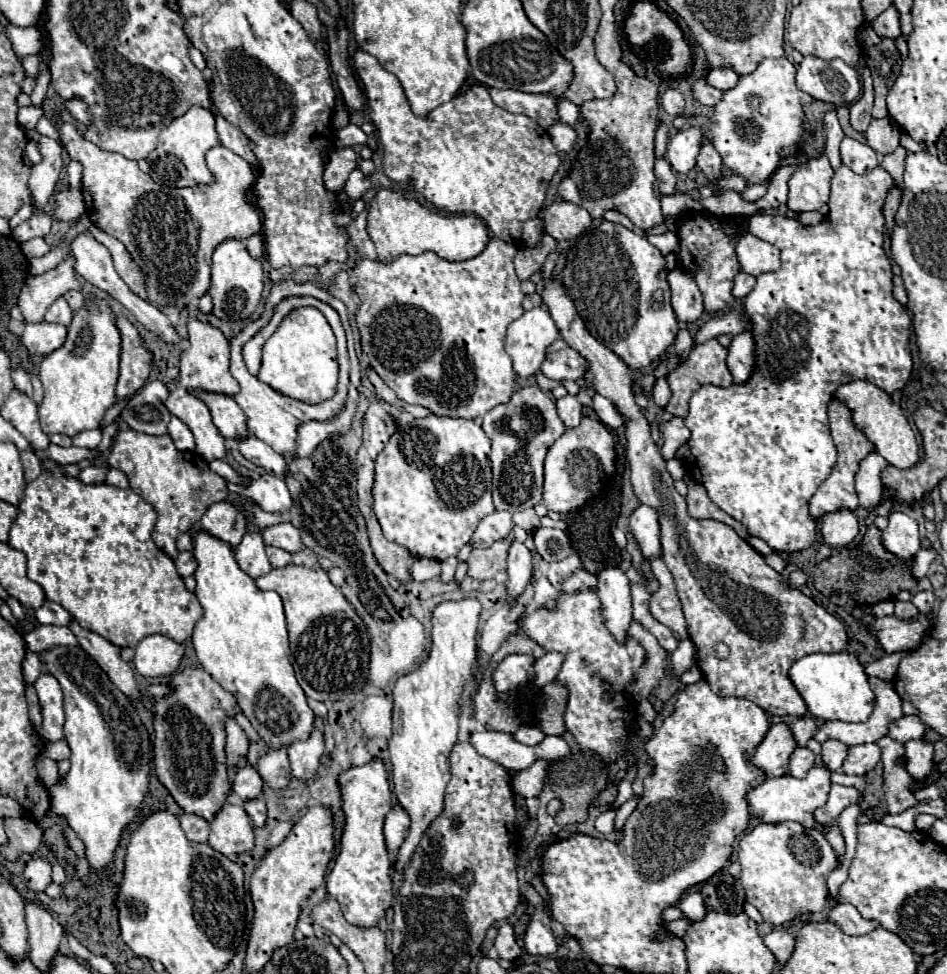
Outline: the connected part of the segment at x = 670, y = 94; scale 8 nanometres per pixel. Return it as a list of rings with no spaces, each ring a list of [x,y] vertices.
[[[668,88],[662,94],[662,108],[670,114],[670,116],[682,116],[684,114],[684,98],[680,92]]]

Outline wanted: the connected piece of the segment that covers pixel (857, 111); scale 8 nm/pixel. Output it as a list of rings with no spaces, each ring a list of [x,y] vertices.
[[[868,68],[862,74],[862,96],[858,102],[852,102],[850,106],[850,124],[858,132],[866,132],[868,124],[872,120],[871,111],[874,104],[874,88],[872,88],[872,75]]]

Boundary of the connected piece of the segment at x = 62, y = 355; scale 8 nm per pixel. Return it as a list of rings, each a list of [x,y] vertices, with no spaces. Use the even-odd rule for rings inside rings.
[[[88,296],[84,306],[74,312],[66,342],[40,364],[44,400],[38,414],[46,434],[58,432],[74,436],[88,428],[100,428],[100,418],[114,404],[114,388],[120,374],[120,342],[120,330],[116,328],[116,318],[108,300]]]

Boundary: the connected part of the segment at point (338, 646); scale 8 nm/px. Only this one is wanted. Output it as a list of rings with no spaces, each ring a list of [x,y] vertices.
[[[288,564],[284,568],[276,568],[276,570],[268,572],[266,576],[260,576],[256,580],[256,586],[260,590],[278,592],[284,602],[286,624],[288,624],[288,634],[290,634],[290,652],[292,652],[290,662],[294,666],[296,680],[308,698],[314,698],[320,702],[336,702],[336,700],[342,700],[344,696],[352,694],[356,686],[366,682],[368,658],[370,658],[370,640],[366,636],[366,626],[356,616],[354,608],[346,602],[340,588],[336,588],[328,580],[328,572],[324,568],[320,568],[320,566],[306,568],[306,566]]]

